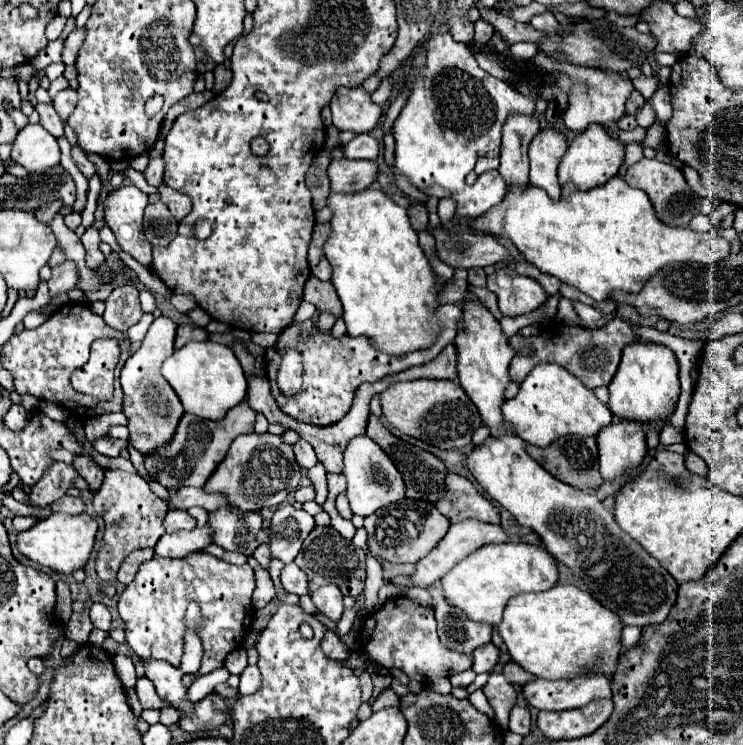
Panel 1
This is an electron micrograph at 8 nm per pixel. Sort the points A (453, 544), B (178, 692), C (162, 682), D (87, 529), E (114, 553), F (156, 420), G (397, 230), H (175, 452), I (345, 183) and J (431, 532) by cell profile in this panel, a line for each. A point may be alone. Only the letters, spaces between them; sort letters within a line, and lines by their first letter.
A
B C
D
E
F
G
H
I
J

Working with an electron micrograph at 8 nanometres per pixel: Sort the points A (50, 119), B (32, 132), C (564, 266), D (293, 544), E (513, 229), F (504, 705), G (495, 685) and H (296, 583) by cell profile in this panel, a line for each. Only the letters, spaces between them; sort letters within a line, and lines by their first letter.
A
B
C E
D
F G
H

